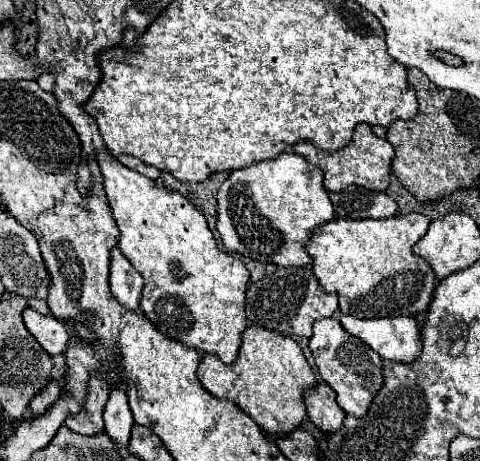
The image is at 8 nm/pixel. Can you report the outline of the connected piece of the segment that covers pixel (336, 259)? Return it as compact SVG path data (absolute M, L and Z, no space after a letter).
M394 214L384 220L332 220L314 230L306 250L314 258L314 276L324 290L336 292L340 298L340 312L356 318L388 318L414 316L428 310L438 278L430 264L412 252L412 246L426 234L430 220L424 214Z

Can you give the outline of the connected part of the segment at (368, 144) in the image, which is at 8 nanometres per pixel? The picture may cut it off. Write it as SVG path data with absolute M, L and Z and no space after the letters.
M358 124L354 128L354 136L350 140L350 144L346 144L340 150L326 152L326 150L316 148L308 140L298 142L292 150L296 154L302 154L310 164L318 166L324 172L324 186L330 192L340 192L342 188L346 188L350 184L358 184L358 186L364 186L368 190L378 190L378 192L386 190L390 186L390 162L394 158L394 148L384 138L378 138L372 132L372 126L368 126L368 124Z

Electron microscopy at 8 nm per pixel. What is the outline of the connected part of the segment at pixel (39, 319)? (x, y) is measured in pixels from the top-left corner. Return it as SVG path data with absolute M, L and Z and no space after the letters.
M26 308L22 318L24 318L26 328L36 336L36 340L40 342L40 346L48 354L56 356L66 350L70 334L68 334L68 328L60 320L50 318L50 316L42 316L32 308Z

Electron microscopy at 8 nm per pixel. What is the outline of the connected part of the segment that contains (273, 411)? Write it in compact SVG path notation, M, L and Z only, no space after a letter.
M246 328L242 334L242 346L234 364L224 364L218 356L204 354L198 366L198 378L204 388L216 396L236 402L246 414L250 414L258 426L274 436L288 436L306 418L304 392L318 386L318 380L308 366L300 346L278 332L266 328Z

